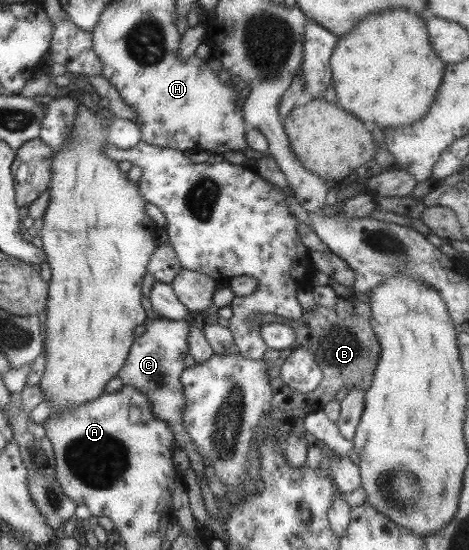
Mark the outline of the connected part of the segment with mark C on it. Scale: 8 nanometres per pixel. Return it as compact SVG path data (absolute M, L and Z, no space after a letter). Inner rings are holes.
M163 318L145 319L144 323L146 324L145 332L132 342L129 354L125 358L121 369L117 371L116 376L121 379L123 385L133 387L141 392L141 395L145 396L152 406L153 417L161 420L169 427L175 444L185 451L187 459L189 459L189 465L196 474L196 481L201 490L203 486L200 483L199 475L204 470L203 459L194 449L189 435L182 426L181 418L185 398L183 398L179 377L181 377L181 372L185 369L183 358L188 353L187 331L190 325L183 319L169 320Z

